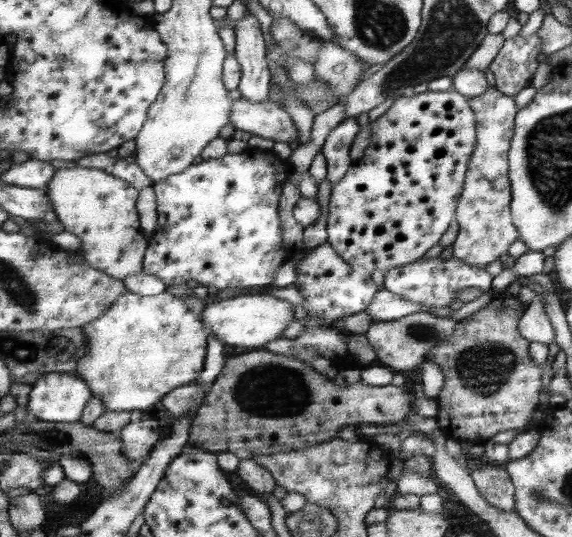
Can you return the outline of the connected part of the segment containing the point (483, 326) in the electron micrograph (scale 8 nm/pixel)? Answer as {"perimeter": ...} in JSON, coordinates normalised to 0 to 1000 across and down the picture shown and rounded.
{"perimeter":[[[867,546],[848,574],[822,588],[822,596],[813,592],[801,600],[787,631],[776,633],[748,654],[747,672],[769,685],[776,706],[773,724],[762,737],[766,767],[760,782],[780,818],[836,829],[857,819],[869,804],[913,795],[944,756],[948,687],[928,669],[923,657],[927,637],[907,618],[907,596],[914,592],[921,574],[923,566],[909,562],[904,549]]]}

